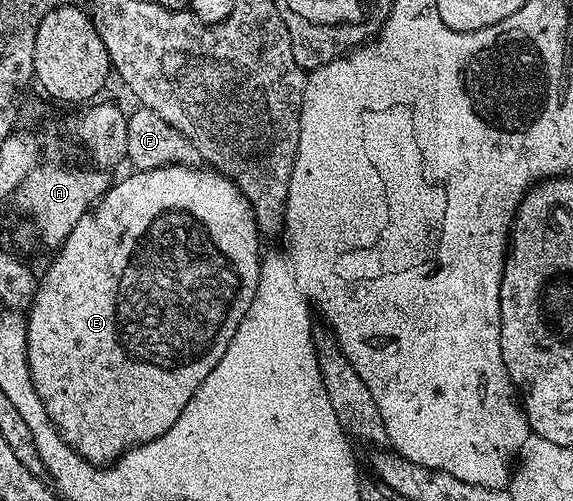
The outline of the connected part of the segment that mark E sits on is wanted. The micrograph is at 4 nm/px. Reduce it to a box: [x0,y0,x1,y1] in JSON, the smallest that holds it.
[25,163,263,465]

